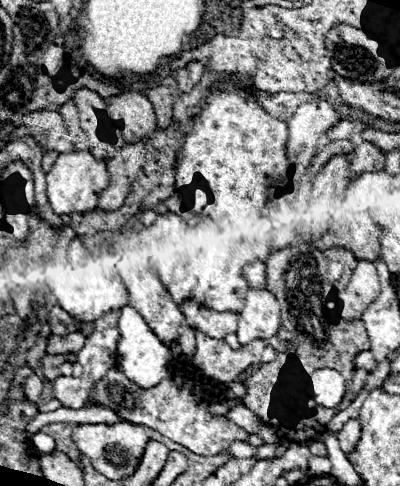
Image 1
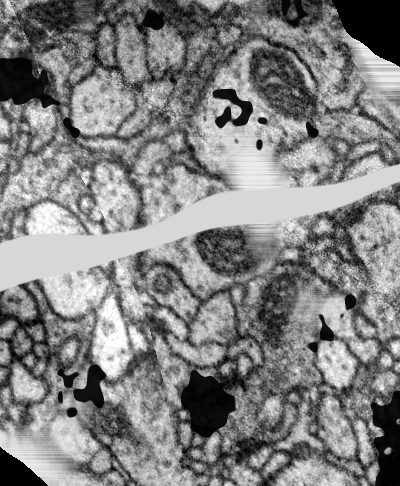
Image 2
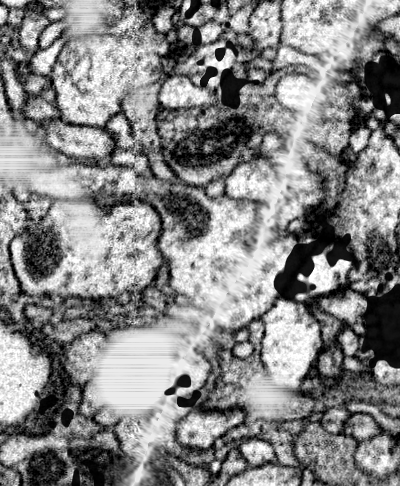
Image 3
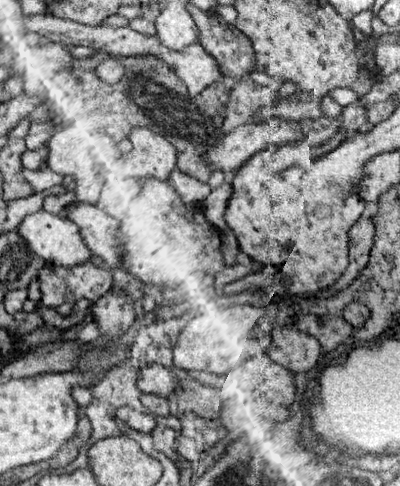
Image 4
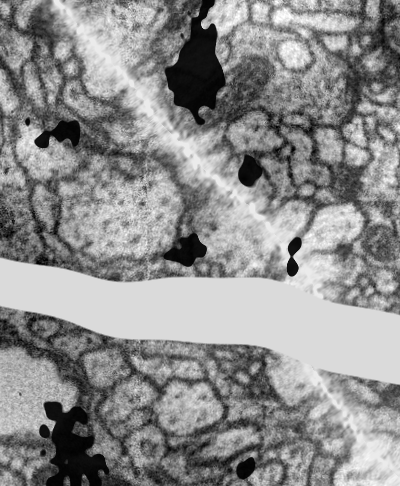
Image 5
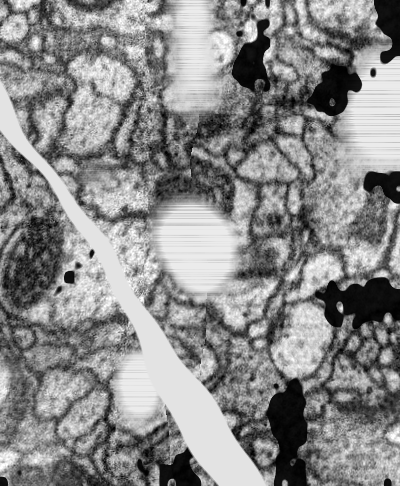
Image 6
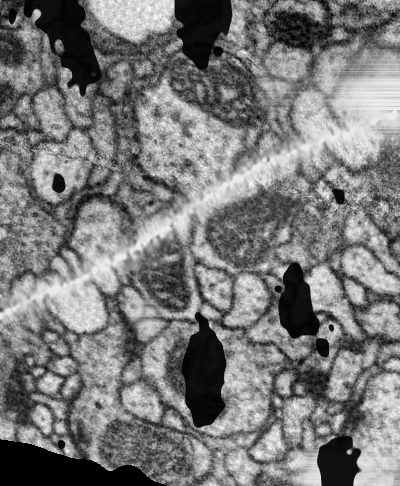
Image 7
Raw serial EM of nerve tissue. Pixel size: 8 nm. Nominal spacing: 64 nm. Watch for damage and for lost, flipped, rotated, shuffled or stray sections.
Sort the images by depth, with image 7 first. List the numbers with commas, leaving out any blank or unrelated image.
7, 6, 2, 3, 1, 5, 4

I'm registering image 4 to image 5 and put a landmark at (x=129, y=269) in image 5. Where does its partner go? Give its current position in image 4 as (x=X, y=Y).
(x=279, y=308)

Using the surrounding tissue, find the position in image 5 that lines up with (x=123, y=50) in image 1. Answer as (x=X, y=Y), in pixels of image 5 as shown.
(x=42, y=392)

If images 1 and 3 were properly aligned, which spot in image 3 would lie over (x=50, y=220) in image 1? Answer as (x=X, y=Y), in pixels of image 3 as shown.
(x=226, y=378)

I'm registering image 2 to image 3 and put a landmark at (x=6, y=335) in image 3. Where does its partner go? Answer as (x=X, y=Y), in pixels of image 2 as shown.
(x=233, y=0)

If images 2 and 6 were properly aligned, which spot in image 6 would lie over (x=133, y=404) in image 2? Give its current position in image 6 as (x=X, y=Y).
(x=353, y=218)

